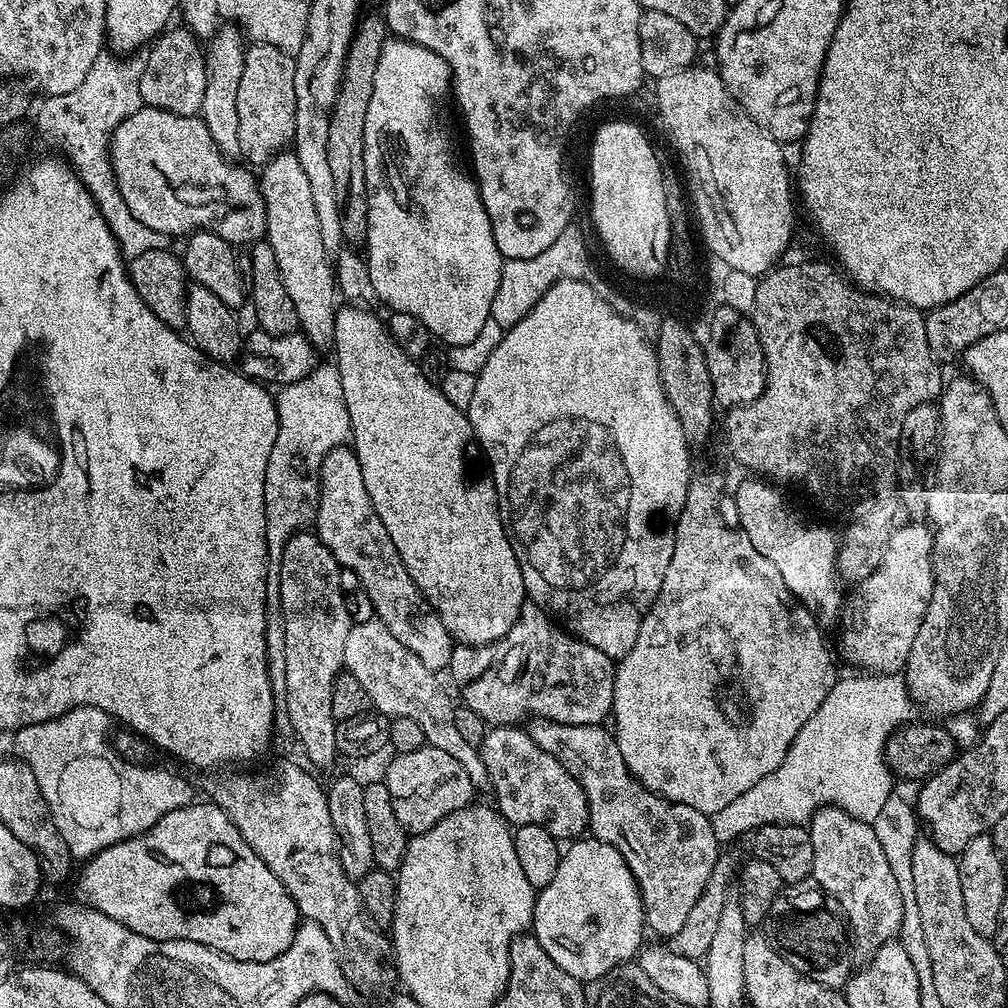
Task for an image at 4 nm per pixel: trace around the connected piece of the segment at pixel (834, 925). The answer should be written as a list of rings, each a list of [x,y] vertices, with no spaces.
[[[801,882],[785,887],[778,894],[778,898],[774,898],[774,906],[770,906],[770,914],[762,931],[774,946],[776,953],[786,962],[790,962],[794,970],[806,974],[806,978],[814,978],[814,982],[822,982],[837,990],[843,989],[847,984],[852,972],[852,966],[844,960],[844,955],[847,957],[850,952],[848,922],[840,903],[833,896],[828,895],[817,883]]]

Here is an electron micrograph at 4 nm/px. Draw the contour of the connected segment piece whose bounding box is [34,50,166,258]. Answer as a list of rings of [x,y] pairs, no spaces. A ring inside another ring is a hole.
[[[105,50],[98,58],[94,58],[94,66],[90,66],[86,78],[82,78],[77,88],[70,90],[70,94],[44,96],[34,112],[37,130],[50,143],[57,144],[64,151],[63,159],[94,198],[98,210],[104,215],[110,230],[120,243],[121,253],[128,258],[146,254],[146,250],[163,248],[166,244],[165,236],[142,226],[142,222],[138,222],[138,218],[134,218],[134,214],[126,206],[116,185],[116,177],[112,174],[110,159],[114,130],[118,130],[118,126],[126,122],[130,114],[142,107],[140,83],[144,61],[145,57],[140,54],[123,56]]]

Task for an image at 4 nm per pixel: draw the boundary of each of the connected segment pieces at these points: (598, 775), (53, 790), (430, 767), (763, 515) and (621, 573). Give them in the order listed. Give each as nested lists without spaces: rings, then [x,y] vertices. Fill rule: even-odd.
[[[536,720],[528,731],[534,742],[552,754],[578,782],[587,796],[590,814],[594,812],[594,792],[606,792],[606,788],[620,788],[621,781],[629,773],[622,752],[618,749],[615,735],[603,725],[560,725],[550,721]]]
[[[81,704],[69,707],[58,718],[18,728],[14,733],[19,759],[28,763],[30,770],[34,770],[34,778],[38,778],[52,827],[64,839],[68,855],[80,862],[132,836],[141,836],[158,818],[170,810],[186,808],[194,800],[191,782],[183,780],[178,773],[164,768],[144,768],[148,766],[119,756],[110,743],[108,724],[110,717],[102,710],[93,704]]]
[[[425,744],[418,750],[397,753],[391,758],[382,781],[390,792],[396,819],[409,835],[424,833],[454,810],[473,803],[476,789],[462,764],[446,751]]]
[[[748,478],[736,488],[736,516],[740,531],[754,542],[754,550],[767,558],[782,574],[782,582],[805,608],[813,613],[843,609],[846,592],[840,589],[842,579],[837,572],[838,539],[824,524],[799,512],[775,483],[763,478]]]
[[[558,281],[550,286],[545,296],[517,325],[505,331],[498,346],[494,346],[494,354],[486,358],[486,366],[475,373],[477,385],[466,411],[486,457],[491,478],[496,483],[500,516],[516,547],[527,599],[543,608],[551,617],[559,618],[563,627],[576,639],[613,658],[625,656],[630,646],[634,646],[644,615],[660,591],[666,566],[670,566],[670,558],[674,555],[676,519],[686,506],[688,483],[694,475],[692,460],[688,457],[690,445],[684,436],[682,422],[678,422],[678,414],[674,414],[674,406],[670,406],[660,381],[653,341],[649,337],[647,340],[643,330],[636,324],[635,319],[628,319],[612,310],[584,282]]]

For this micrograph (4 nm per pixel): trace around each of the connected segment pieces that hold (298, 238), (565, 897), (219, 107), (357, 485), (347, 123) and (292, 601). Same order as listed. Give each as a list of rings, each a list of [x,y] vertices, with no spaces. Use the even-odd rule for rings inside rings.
[[[295,151],[280,152],[263,165],[258,183],[266,206],[266,242],[270,250],[274,250],[274,258],[278,258],[282,282],[298,314],[299,331],[317,349],[324,350],[327,344],[329,347],[334,341],[334,322],[338,311],[336,269],[326,246],[322,246],[322,229],[318,227],[318,213],[314,211],[310,182]]]
[[[581,838],[573,839],[567,847],[563,849],[553,881],[536,893],[530,932],[566,974],[587,982],[598,979],[614,966],[631,961],[639,953],[645,943],[644,903],[634,874],[626,866],[626,858],[622,858],[614,846],[595,838]]]
[[[220,26],[211,39],[207,41],[204,54],[206,66],[206,94],[202,98],[199,117],[203,120],[206,130],[210,130],[210,138],[225,154],[239,153],[238,142],[238,82],[242,82],[242,68],[246,40],[239,28]]]
[[[351,447],[335,448],[320,467],[320,501],[314,521],[314,532],[330,550],[341,569],[358,574],[360,587],[370,598],[376,611],[375,619],[390,628],[394,637],[416,654],[426,667],[447,669],[451,662],[454,641],[442,626],[442,618],[418,590],[414,578],[406,570],[370,494],[362,482],[362,466]]]
[[[383,15],[367,16],[357,23],[356,33],[352,35],[350,50],[344,63],[344,77],[340,83],[336,105],[330,114],[330,139],[326,142],[330,170],[334,173],[334,190],[338,198],[342,234],[345,241],[352,246],[363,245],[368,238],[369,191],[366,186],[364,157],[366,110],[370,106],[370,94],[374,94],[374,74],[378,70],[378,58],[382,58],[382,46],[390,36]]]
[[[281,576],[280,592],[286,630],[284,631],[286,655],[287,698],[284,711],[288,715],[291,731],[296,731],[302,747],[316,764],[328,764],[337,759],[336,720],[331,709],[331,696],[334,694],[336,677],[341,674],[346,654],[347,635],[353,628],[348,613],[348,601],[342,586],[336,588],[336,576]]]

